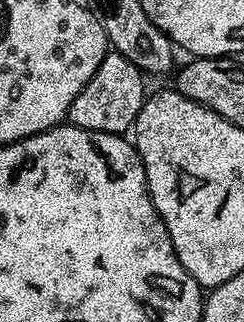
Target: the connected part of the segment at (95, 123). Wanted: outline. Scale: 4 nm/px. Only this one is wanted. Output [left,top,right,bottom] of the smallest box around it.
[66,53,146,135]

